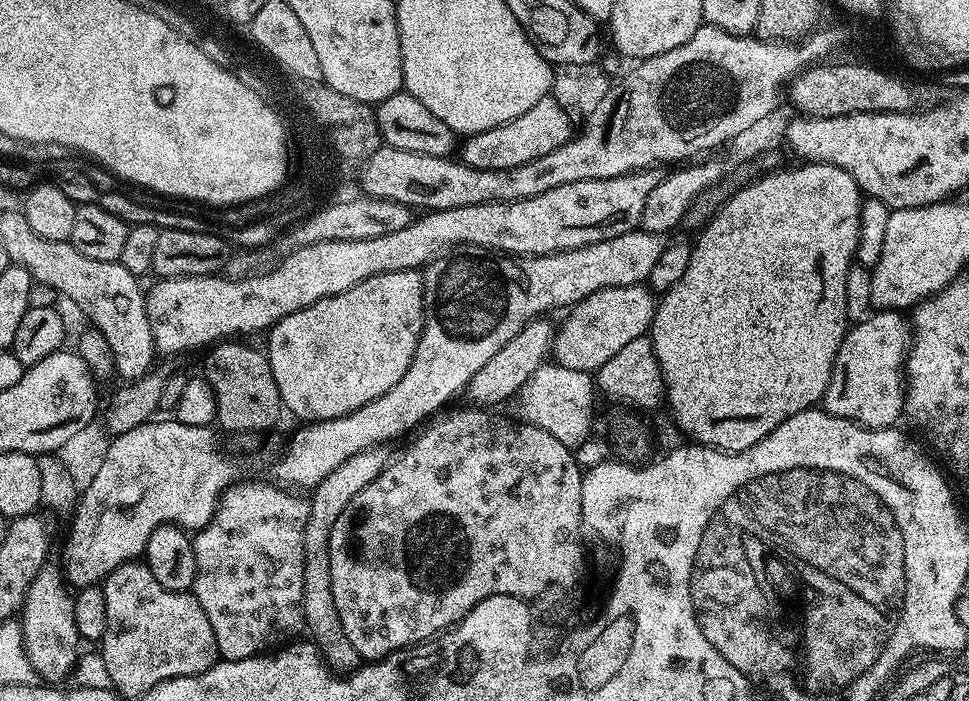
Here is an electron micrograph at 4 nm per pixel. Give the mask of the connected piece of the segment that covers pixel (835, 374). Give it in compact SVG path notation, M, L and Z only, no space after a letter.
M876 310L865 320L853 323L844 334L844 341L834 358L830 382L824 391L823 411L853 420L861 428L891 428L901 419L904 411L902 367L906 362L906 320L896 310Z

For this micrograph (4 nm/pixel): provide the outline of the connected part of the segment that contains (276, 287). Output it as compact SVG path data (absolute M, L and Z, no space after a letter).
M656 170L628 172L625 176L570 182L566 186L554 186L546 194L538 194L525 200L499 200L493 204L458 206L446 210L425 211L421 218L413 218L410 226L394 230L394 234L382 234L378 238L361 240L323 240L317 244L300 244L285 260L280 260L269 272L257 276L240 276L231 280L228 274L214 276L179 276L160 278L152 289L147 289L144 306L148 315L152 341L156 352L184 352L202 344L215 345L225 338L235 337L235 332L260 332L271 329L282 318L310 306L327 296L337 296L360 284L366 278L387 272L414 272L432 263L441 252L457 244L473 244L490 248L493 252L506 252L509 256L545 256L551 252L565 252L594 242L609 240L633 231L642 218L646 198L662 179Z

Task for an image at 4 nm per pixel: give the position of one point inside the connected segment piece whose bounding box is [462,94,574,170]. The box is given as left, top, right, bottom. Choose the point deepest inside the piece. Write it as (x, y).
(544, 127)

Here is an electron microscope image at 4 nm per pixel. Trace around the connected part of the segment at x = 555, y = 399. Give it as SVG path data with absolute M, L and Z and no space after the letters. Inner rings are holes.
M545 362L520 387L514 403L520 407L519 415L527 423L546 430L546 434L554 434L562 446L575 450L593 435L592 403L596 400L595 395L594 380L589 373L570 370L555 362Z

